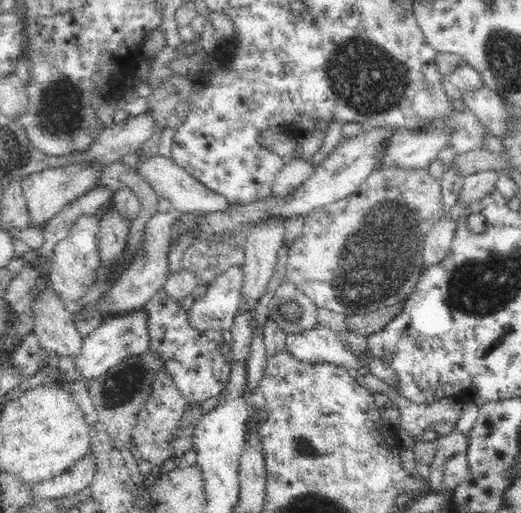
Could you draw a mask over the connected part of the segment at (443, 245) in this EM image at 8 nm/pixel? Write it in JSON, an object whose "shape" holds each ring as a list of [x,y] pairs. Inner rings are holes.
{"shape":[[[452,217],[439,218],[425,236],[423,246],[423,267],[438,266],[443,256],[450,250],[451,242],[458,226]]]}

